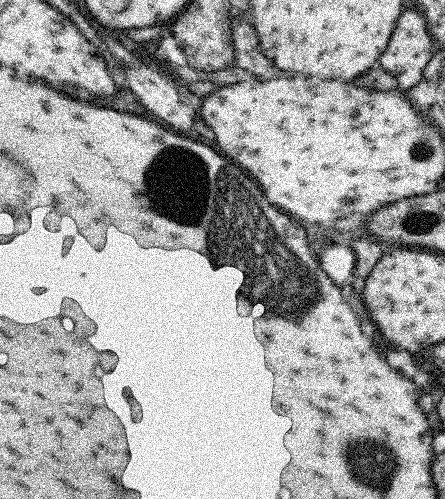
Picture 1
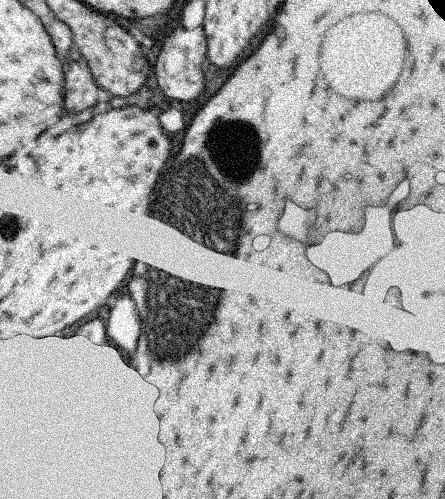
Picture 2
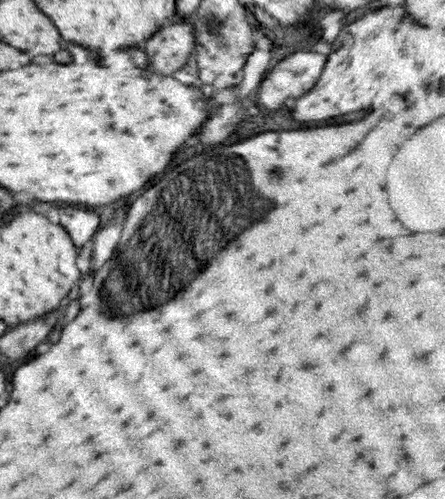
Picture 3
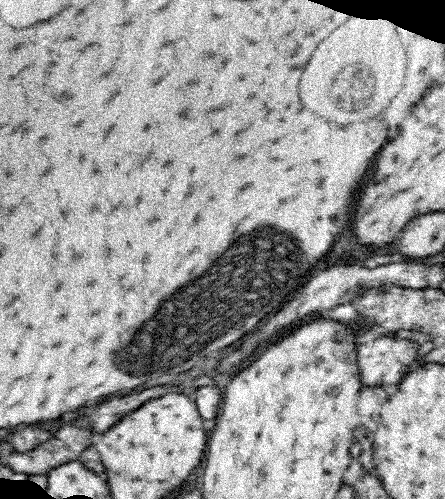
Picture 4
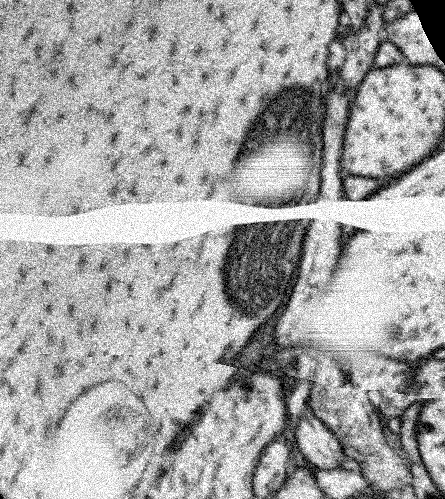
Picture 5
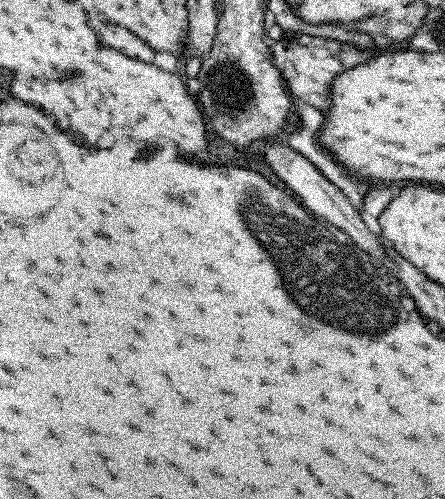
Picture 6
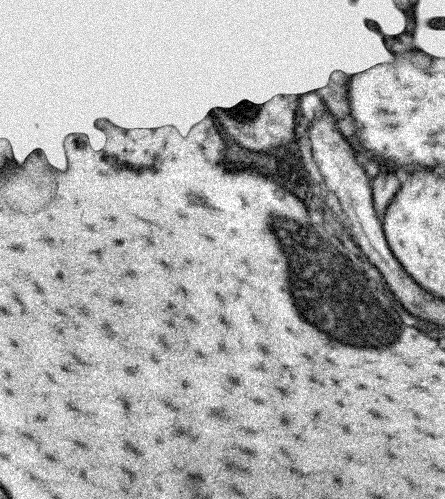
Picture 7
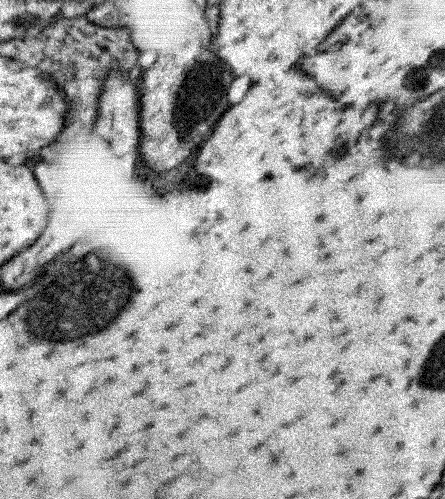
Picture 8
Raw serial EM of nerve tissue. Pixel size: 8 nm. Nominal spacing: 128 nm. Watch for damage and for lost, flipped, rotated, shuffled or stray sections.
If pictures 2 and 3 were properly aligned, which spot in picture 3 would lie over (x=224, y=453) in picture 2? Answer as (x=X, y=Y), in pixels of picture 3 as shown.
(x=126, y=396)

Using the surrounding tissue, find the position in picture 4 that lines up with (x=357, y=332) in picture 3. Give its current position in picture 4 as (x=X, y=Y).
(x=184, y=97)

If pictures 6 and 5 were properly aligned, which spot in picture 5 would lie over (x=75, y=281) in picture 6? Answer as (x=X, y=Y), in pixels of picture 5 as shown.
(x=70, y=312)

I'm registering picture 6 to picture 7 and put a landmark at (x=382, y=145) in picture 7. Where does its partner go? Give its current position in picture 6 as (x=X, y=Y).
(x=383, y=150)

